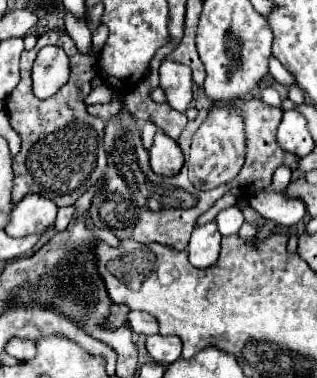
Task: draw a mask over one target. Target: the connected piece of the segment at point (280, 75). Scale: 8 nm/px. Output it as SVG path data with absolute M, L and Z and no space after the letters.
M270 57L270 75L272 75L280 85L286 85L286 87L294 85L292 77L288 75L288 71L284 69L284 65L282 65L276 57Z

